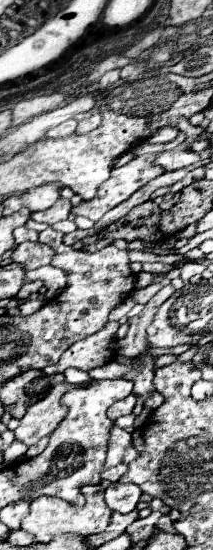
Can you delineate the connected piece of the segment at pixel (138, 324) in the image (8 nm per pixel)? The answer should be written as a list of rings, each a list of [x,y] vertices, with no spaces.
[[[172,285],[163,287],[156,295],[154,295],[146,304],[146,309],[132,317],[128,323],[130,323],[130,329],[128,329],[128,335],[124,339],[118,339],[118,347],[120,347],[120,355],[124,357],[138,357],[142,351],[146,351],[146,329],[152,324],[156,309],[163,304],[168,298],[170,298],[176,289]]]

